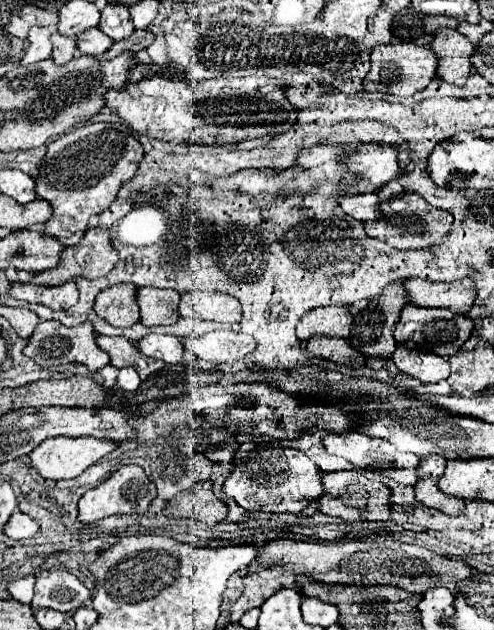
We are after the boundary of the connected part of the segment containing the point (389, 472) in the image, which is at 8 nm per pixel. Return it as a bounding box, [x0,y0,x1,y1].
[323,432,419,484]

